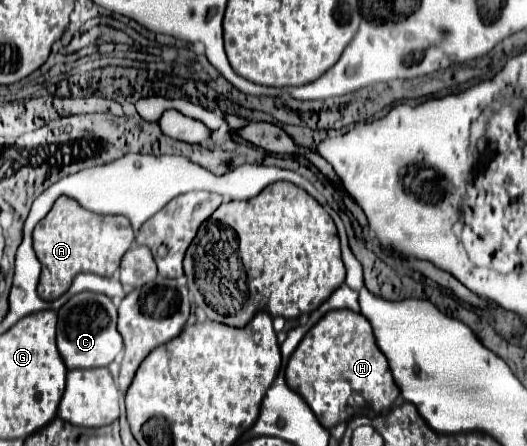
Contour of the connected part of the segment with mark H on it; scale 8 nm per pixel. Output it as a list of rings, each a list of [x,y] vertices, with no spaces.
[[[334,310],[328,312],[300,342],[300,346],[294,350],[294,354],[288,360],[286,366],[286,382],[292,390],[296,390],[306,404],[312,408],[312,412],[316,414],[318,422],[324,428],[334,428],[340,422],[348,422],[354,416],[360,414],[368,414],[370,410],[380,414],[382,410],[390,408],[394,404],[394,400],[400,396],[398,386],[394,384],[394,378],[390,374],[386,356],[378,350],[374,334],[372,334],[372,326],[370,322],[362,316],[356,314],[352,310]]]

